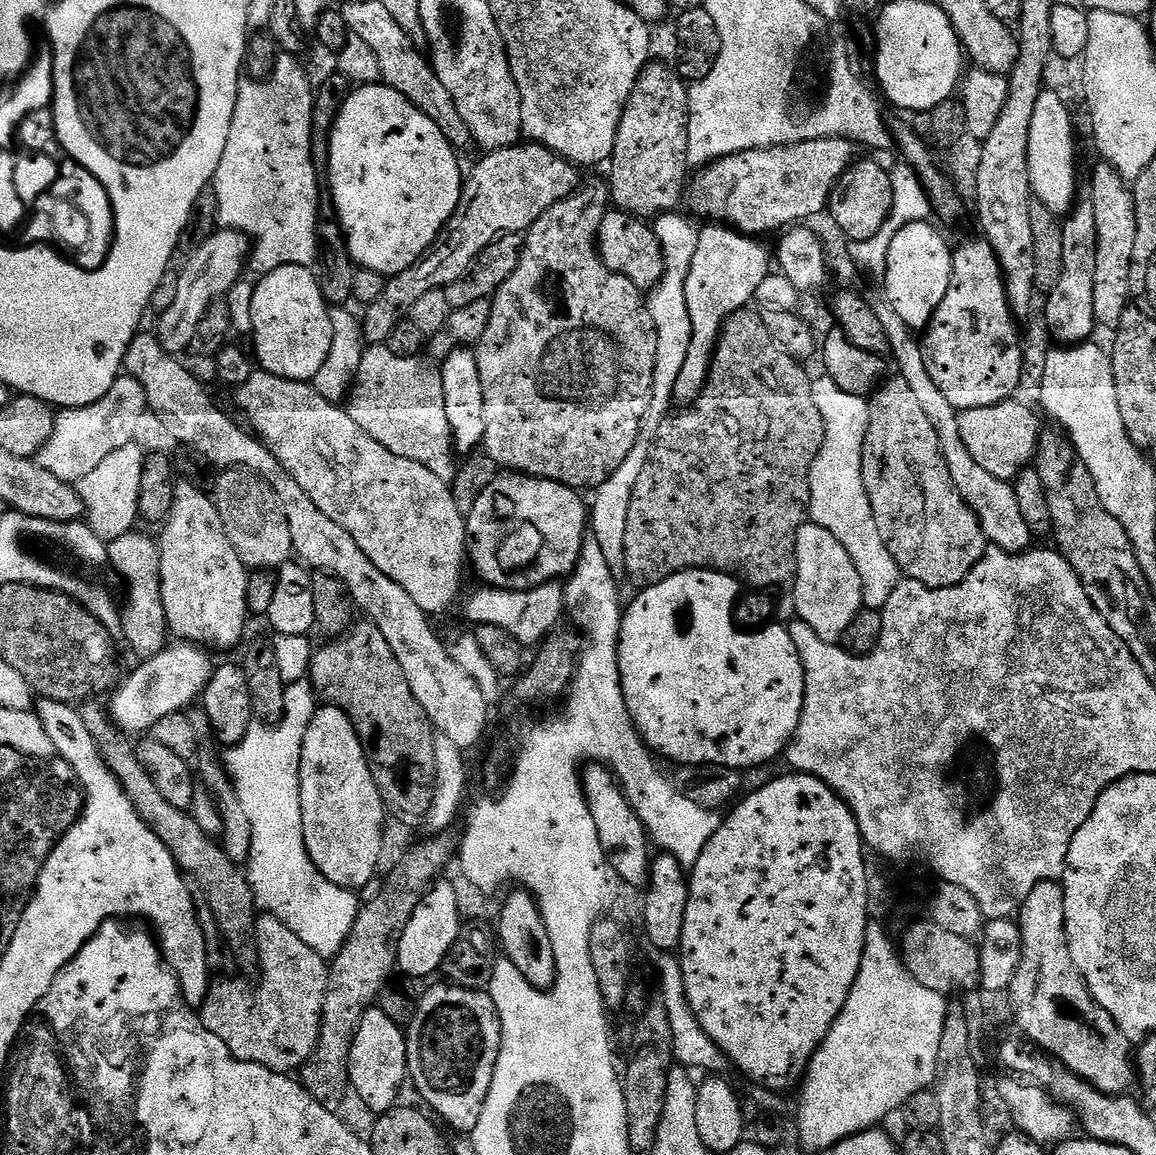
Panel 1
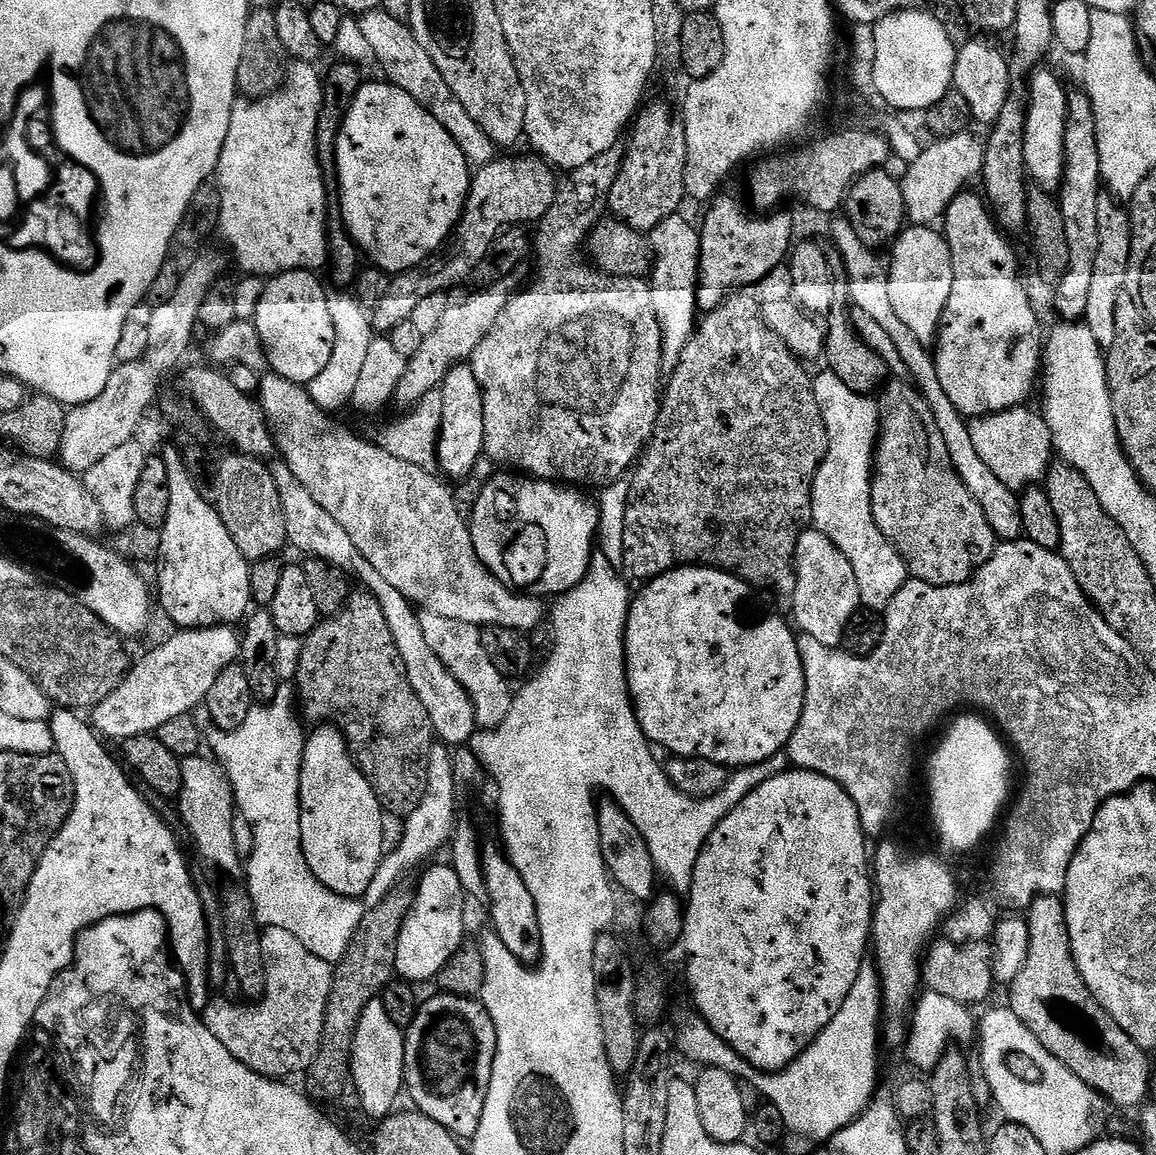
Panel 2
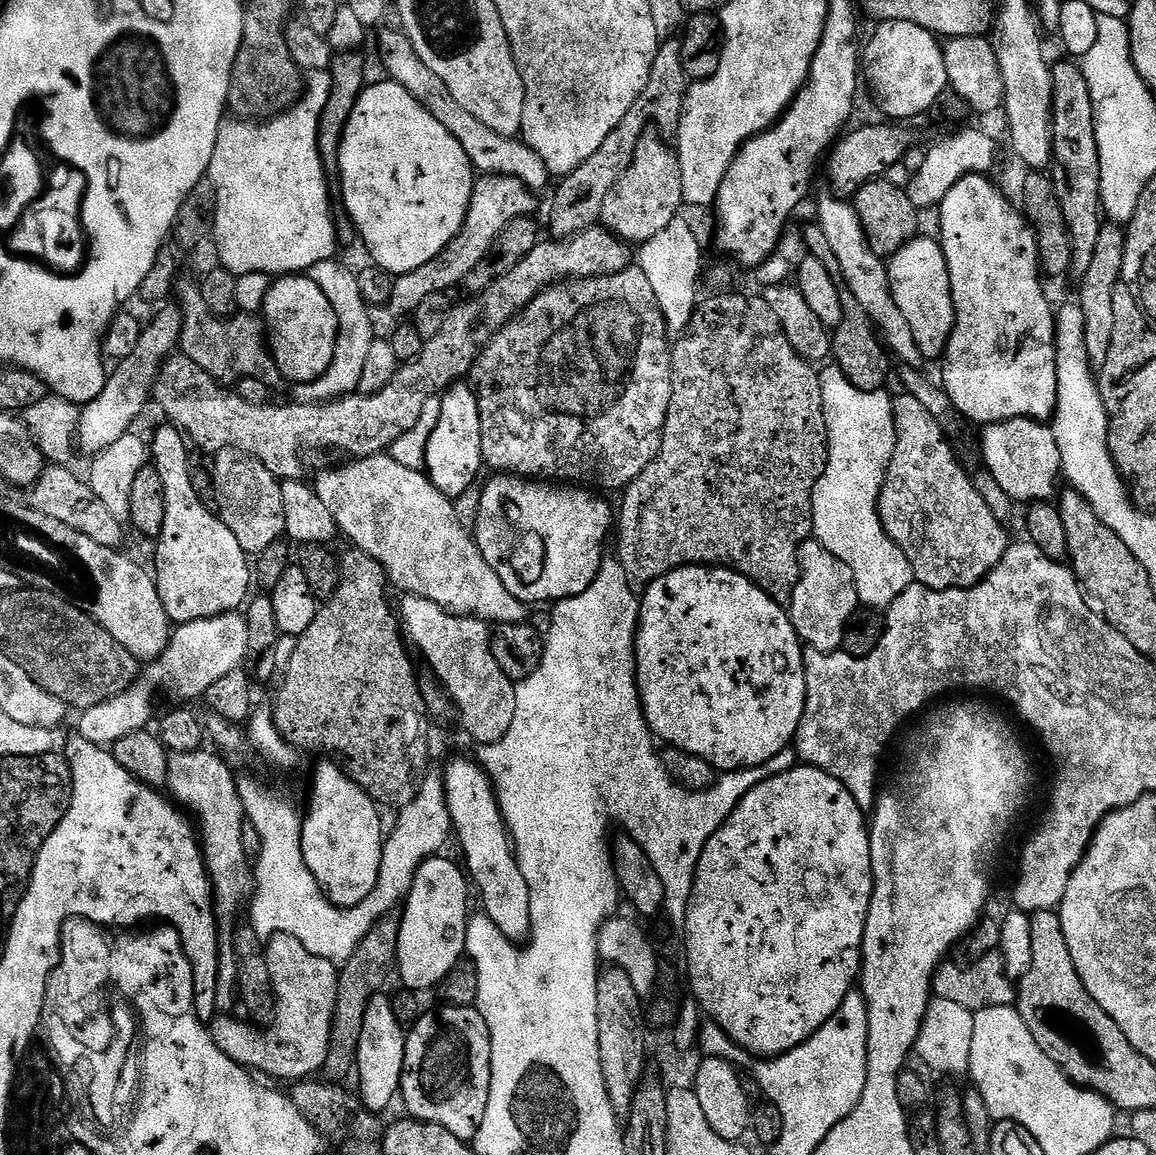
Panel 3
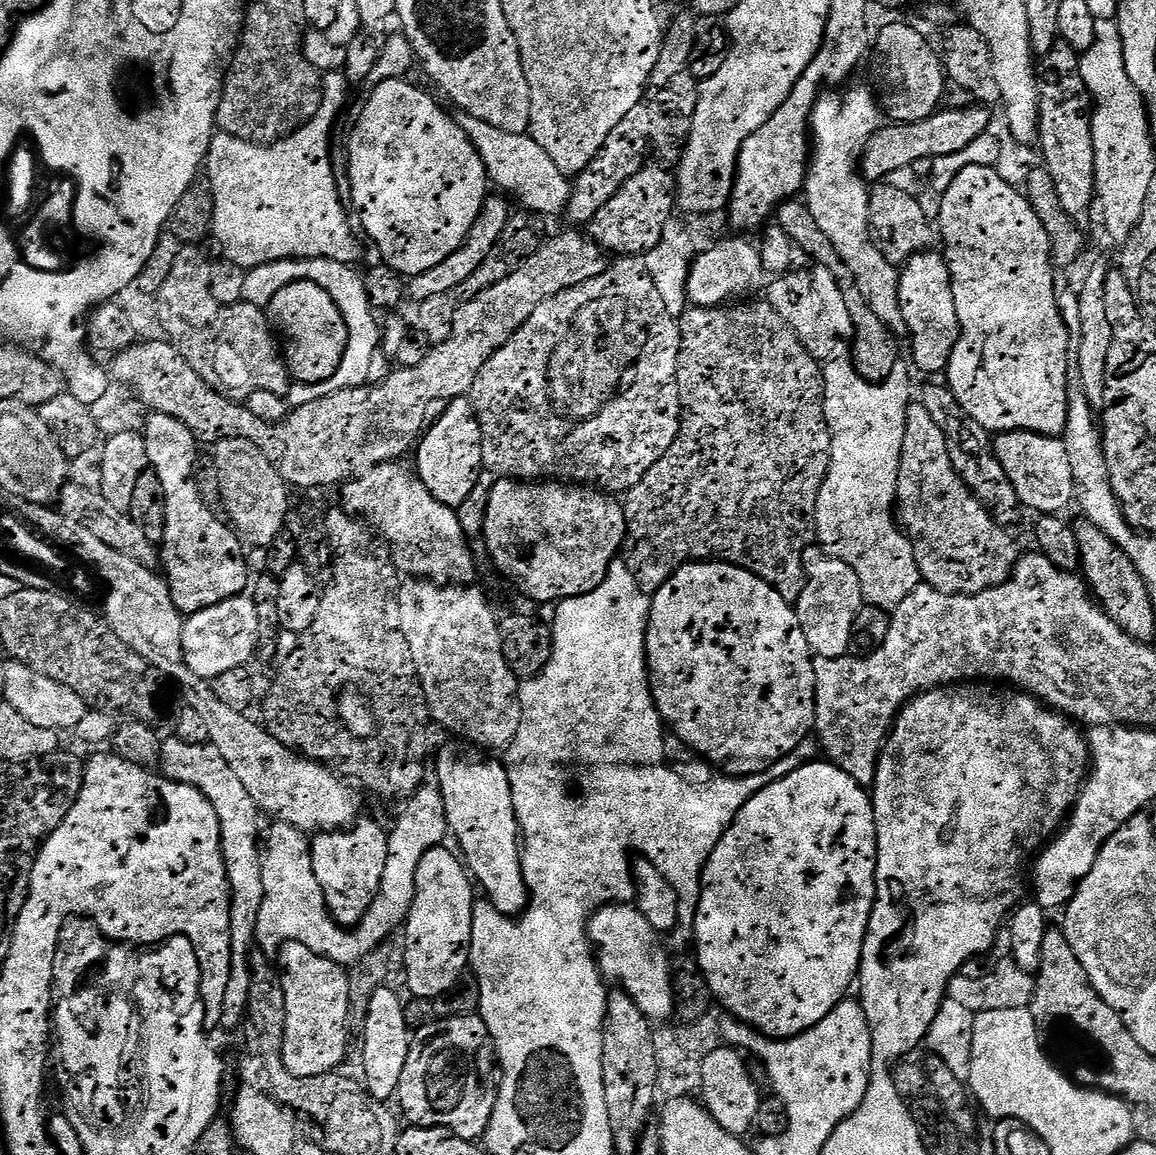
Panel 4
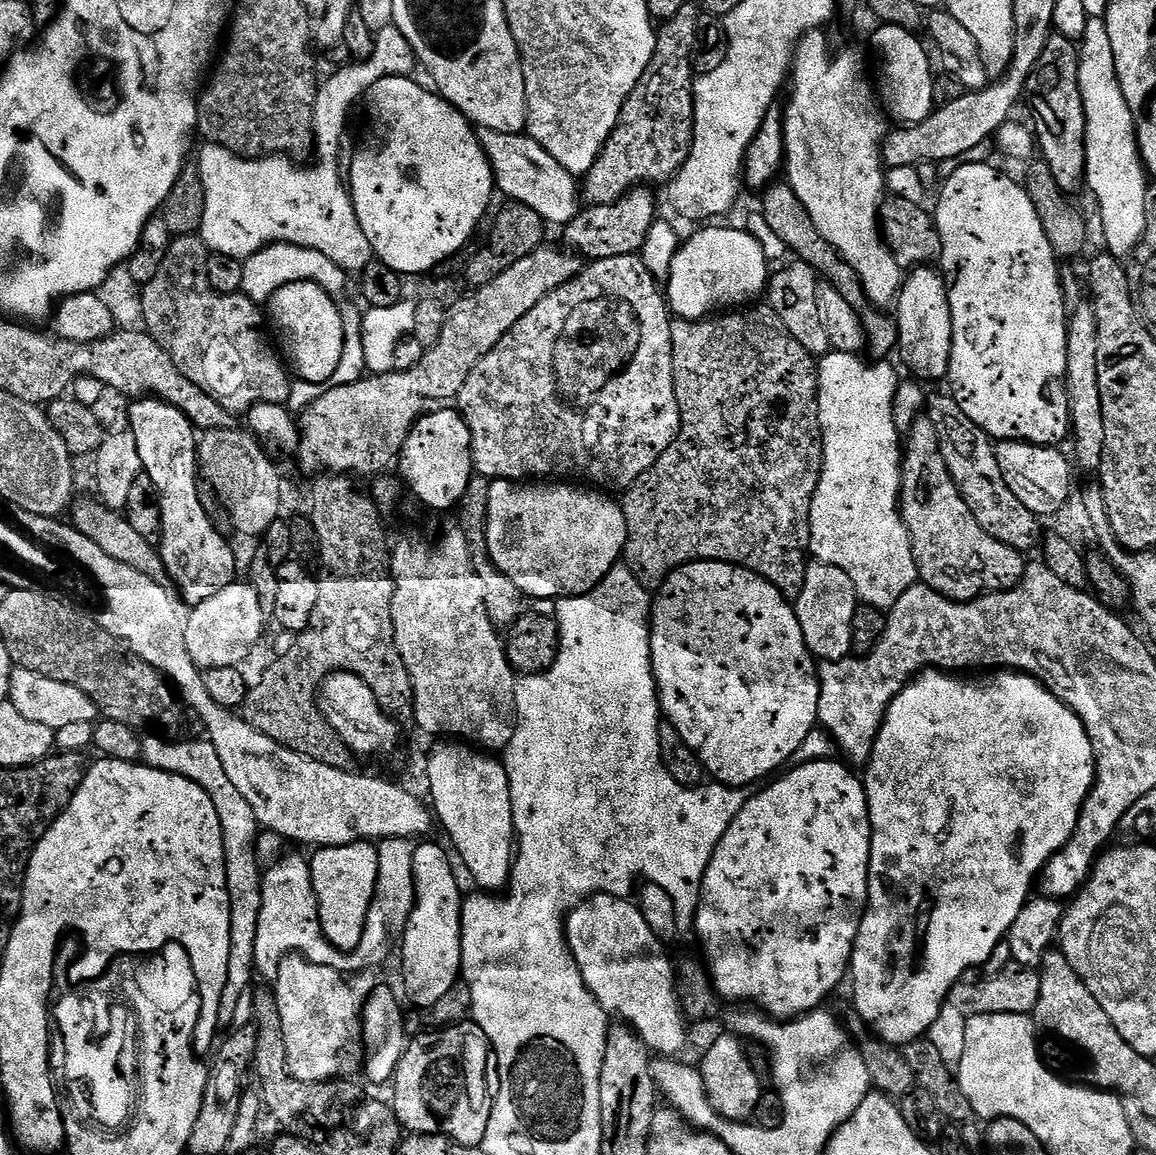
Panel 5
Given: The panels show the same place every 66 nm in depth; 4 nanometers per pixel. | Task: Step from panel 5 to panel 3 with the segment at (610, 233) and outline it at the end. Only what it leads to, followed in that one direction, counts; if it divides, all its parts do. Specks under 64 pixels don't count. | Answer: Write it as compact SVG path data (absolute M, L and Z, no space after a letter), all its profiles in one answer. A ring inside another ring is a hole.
M655 131L645 132L634 150L634 162L630 162L626 174L622 174L610 194L606 194L606 202L602 202L599 223L629 246L643 246L650 242L650 238L677 218L679 208L685 204L679 159L663 139L667 140Z

